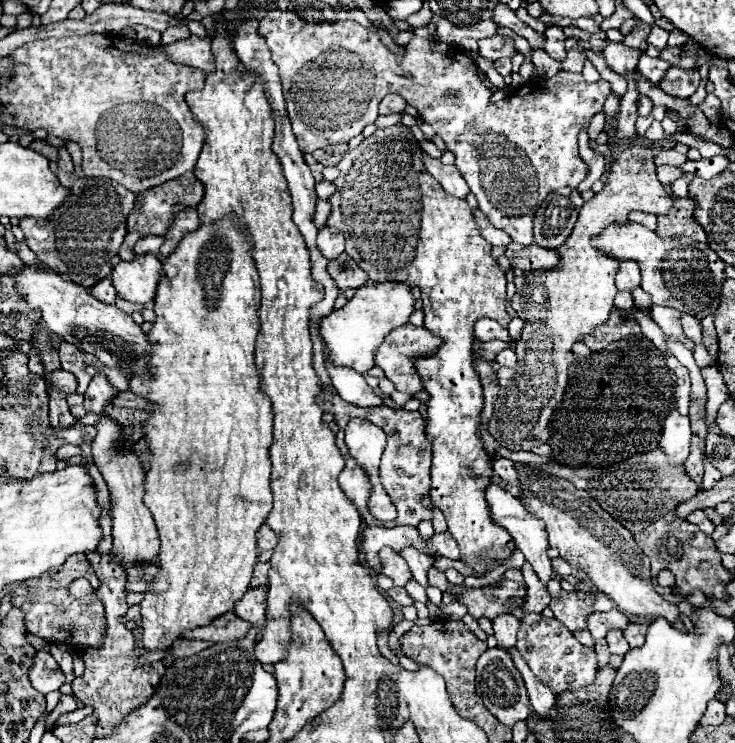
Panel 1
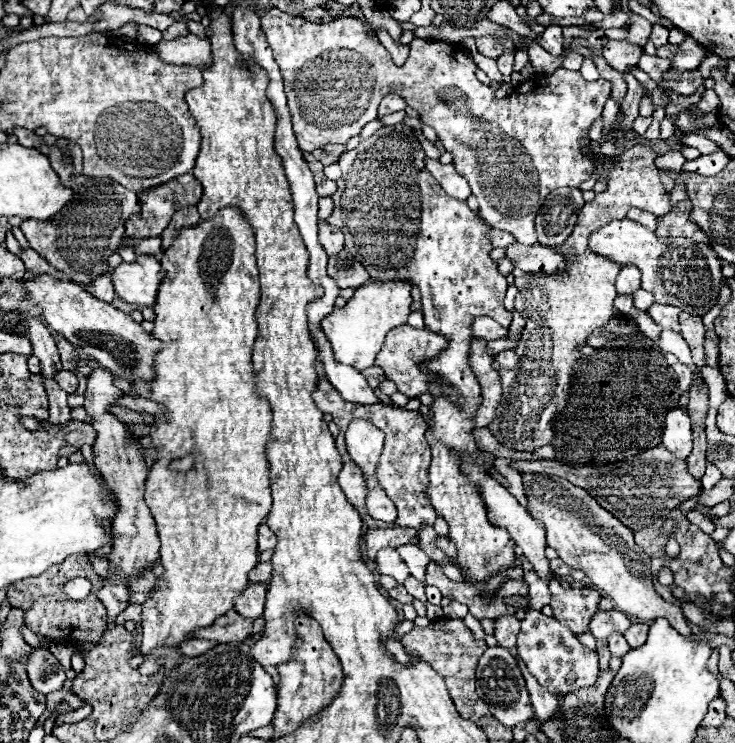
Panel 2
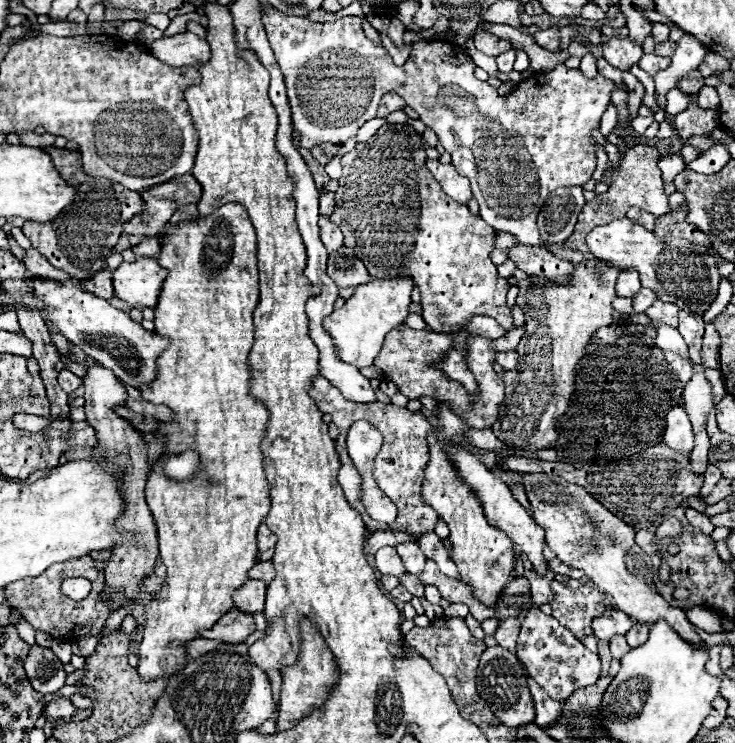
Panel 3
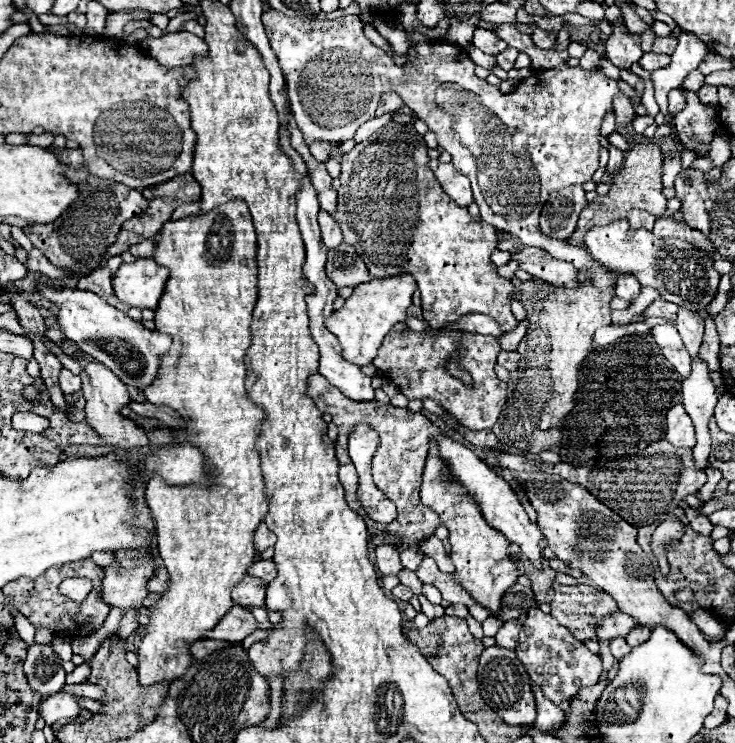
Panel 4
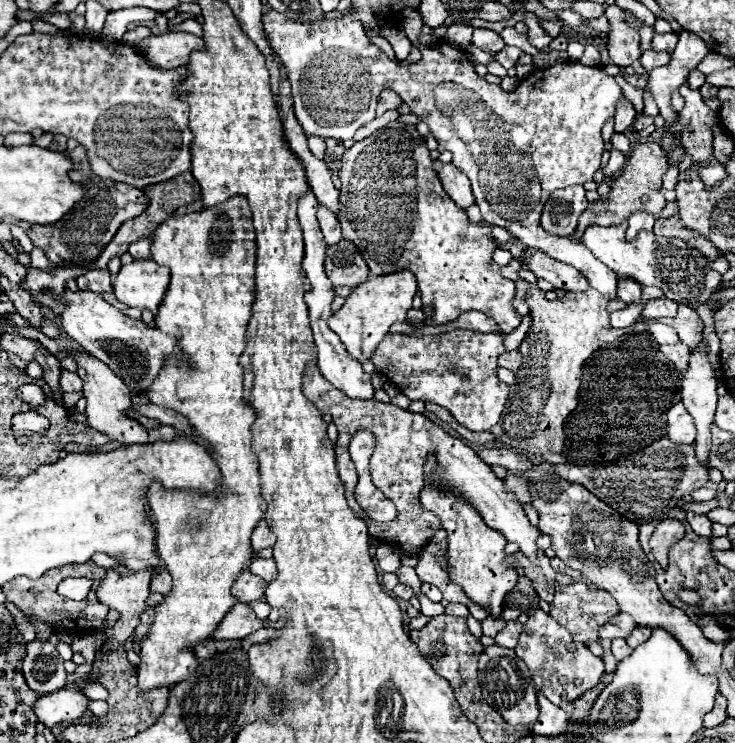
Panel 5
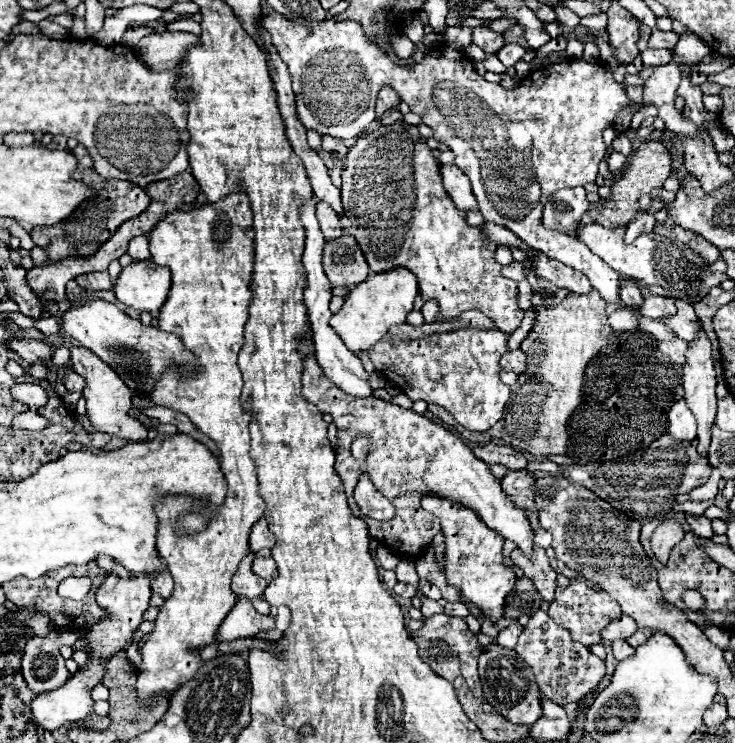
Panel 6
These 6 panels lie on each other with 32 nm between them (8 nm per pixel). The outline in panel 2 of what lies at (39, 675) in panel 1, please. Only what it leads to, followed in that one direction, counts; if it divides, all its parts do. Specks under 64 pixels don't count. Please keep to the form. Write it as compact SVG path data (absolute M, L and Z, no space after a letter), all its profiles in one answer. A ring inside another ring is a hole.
M36 648L30 654L26 670L28 670L32 686L42 694L60 690L66 680L66 674L64 674L60 662L46 648Z

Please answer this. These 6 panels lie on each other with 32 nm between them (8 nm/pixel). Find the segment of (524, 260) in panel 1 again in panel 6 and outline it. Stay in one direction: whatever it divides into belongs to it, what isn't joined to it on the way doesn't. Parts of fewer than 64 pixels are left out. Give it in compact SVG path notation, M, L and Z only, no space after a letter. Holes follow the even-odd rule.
M540 252L534 256L530 254L528 258L532 262L536 276L554 282L558 288L566 288L566 290L576 292L576 294L586 294L592 290L590 280L582 272L578 272L578 270L558 262L558 260L546 258L546 254L540 254Z

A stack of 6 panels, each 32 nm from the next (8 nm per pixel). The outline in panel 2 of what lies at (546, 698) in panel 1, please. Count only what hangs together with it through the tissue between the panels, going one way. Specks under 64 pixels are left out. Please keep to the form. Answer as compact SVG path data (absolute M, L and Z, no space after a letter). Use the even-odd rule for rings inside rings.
M514 652L516 656L516 662L518 662L518 668L522 670L524 678L526 678L526 686L528 686L528 694L530 694L530 702L534 706L534 712L536 712L536 720L538 722L546 722L552 718L552 714L558 710L558 698L554 698L544 686L538 684L538 680L526 670L526 664L518 658L518 654Z

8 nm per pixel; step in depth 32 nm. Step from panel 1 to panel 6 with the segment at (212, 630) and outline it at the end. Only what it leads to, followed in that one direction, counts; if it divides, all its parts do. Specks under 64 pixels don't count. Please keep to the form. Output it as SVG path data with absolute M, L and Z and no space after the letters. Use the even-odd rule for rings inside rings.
M238 600L234 610L230 610L222 626L218 628L218 640L250 638L260 630L272 630L272 628L274 628L274 620L270 616L260 616L252 608L252 602Z

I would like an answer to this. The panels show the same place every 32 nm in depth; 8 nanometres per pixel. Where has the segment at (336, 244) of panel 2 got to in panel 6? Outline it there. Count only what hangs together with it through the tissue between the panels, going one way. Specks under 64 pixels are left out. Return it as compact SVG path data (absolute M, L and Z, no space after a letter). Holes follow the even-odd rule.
M318 202L316 206L316 216L320 222L320 228L326 236L326 240L334 240L342 236L342 226L340 226L340 218L338 214L326 204L326 202Z

